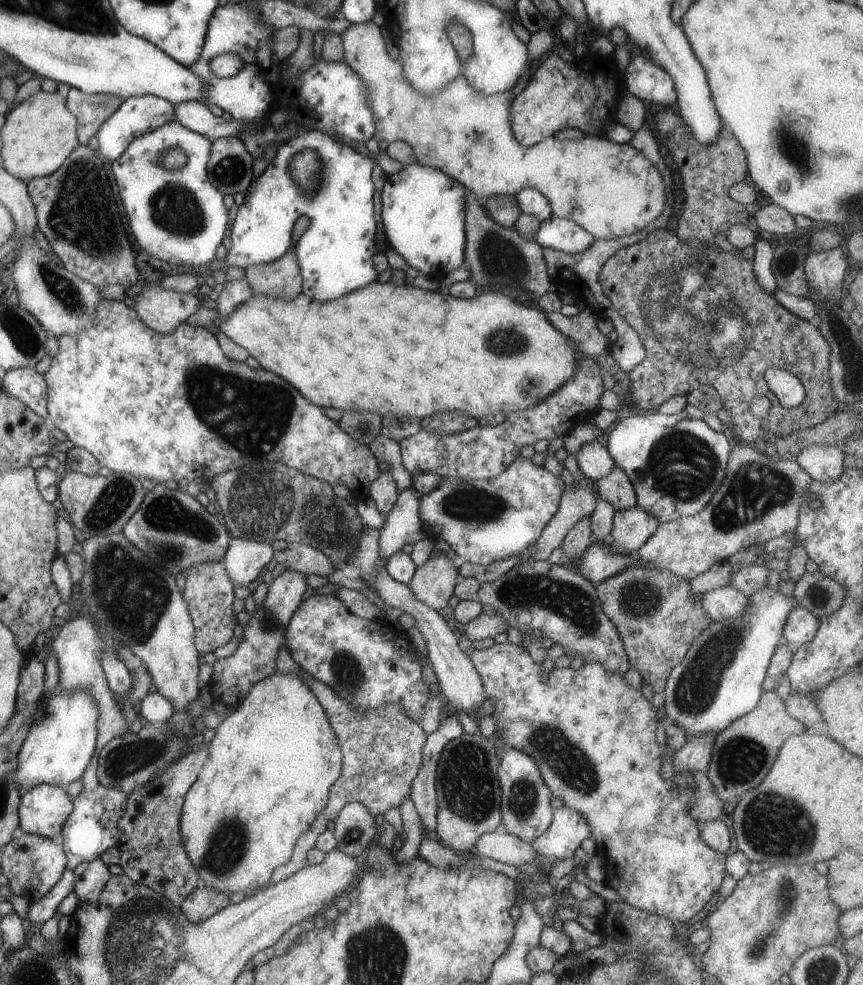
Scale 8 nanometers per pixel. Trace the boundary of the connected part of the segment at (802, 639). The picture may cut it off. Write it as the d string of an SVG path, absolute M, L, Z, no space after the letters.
M800 606L794 607L785 620L782 638L794 647L806 644L815 637L819 624L815 614Z

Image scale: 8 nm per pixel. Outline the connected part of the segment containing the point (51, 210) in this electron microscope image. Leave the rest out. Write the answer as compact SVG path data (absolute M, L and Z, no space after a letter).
M79 144L58 170L45 177L30 179L27 182L27 189L35 204L39 229L47 238L53 248L53 254L58 256L64 268L82 280L95 284L98 288L110 286L110 284L121 284L124 288L128 288L138 280L136 258L128 242L122 214L118 210L112 186L108 182L102 157L98 151L93 150L88 144Z

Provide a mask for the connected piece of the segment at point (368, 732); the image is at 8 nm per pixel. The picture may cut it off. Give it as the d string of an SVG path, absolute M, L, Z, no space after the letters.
M308 677L307 685L318 697L322 708L324 708L327 714L329 723L334 729L338 746L343 756L341 773L338 780L335 780L334 784L330 787L329 801L324 807L324 810L319 812L318 816L313 820L311 827L297 840L290 860L286 864L280 865L272 873L270 879L270 884L272 885L289 876L295 875L296 872L302 870L302 868L309 864L307 852L315 846L318 835L327 829L327 824L330 821L335 820L346 803L356 801L364 805L373 817L378 816L378 814L384 814L390 808L399 807L404 802L404 798L408 796L412 781L416 778L420 770L423 748L428 736L420 726L420 723L410 719L403 709L395 703L386 704L379 709L362 711L359 707L354 707L350 703L347 703L345 699L339 697L337 695L338 693L335 693L329 686L316 680L316 677Z

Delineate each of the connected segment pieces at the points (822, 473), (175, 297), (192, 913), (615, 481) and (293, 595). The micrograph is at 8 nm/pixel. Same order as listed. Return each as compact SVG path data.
M813 444L801 450L796 460L814 480L830 484L844 472L844 455L840 447Z
M148 283L135 301L135 311L142 322L163 335L186 322L201 306L192 293L169 291L154 283Z
M196 887L180 900L181 911L191 923L201 923L230 904L228 893L218 893L208 887Z
M614 467L607 477L598 482L600 499L609 502L616 511L623 511L637 506L636 493L632 481L620 467Z
M286 569L270 584L268 596L261 605L256 605L256 612L250 615L243 626L244 633L236 651L212 665L209 687L216 702L221 702L226 707L238 706L257 682L277 670L277 656L284 644L287 624L303 601L307 587L306 575L290 569Z

